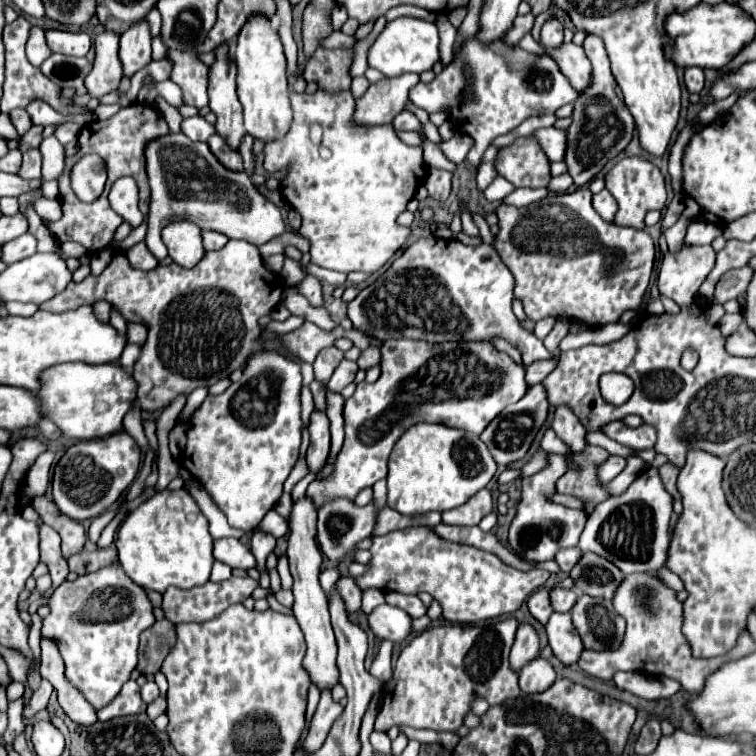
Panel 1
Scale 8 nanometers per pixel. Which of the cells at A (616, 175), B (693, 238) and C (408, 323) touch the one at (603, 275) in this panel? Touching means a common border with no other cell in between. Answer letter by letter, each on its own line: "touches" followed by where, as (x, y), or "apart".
A: touches (627, 226)
B: apart
C: touches (507, 267)

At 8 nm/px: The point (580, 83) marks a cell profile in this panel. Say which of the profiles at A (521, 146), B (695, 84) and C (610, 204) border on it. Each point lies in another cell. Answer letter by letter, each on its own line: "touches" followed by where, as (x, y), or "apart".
A: apart
B: apart
C: apart

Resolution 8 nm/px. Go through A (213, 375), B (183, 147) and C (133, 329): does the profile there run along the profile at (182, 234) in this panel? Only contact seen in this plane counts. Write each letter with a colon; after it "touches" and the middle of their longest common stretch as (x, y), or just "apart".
A: touches (191, 266)
B: touches (172, 221)
C: apart

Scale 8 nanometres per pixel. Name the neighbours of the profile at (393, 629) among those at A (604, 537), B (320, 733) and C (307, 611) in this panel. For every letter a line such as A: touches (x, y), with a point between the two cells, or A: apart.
A: apart
B: apart
C: apart

